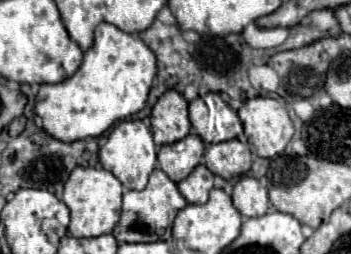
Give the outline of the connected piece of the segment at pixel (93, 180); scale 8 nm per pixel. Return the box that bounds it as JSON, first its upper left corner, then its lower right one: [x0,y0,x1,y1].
[62,160,122,238]

